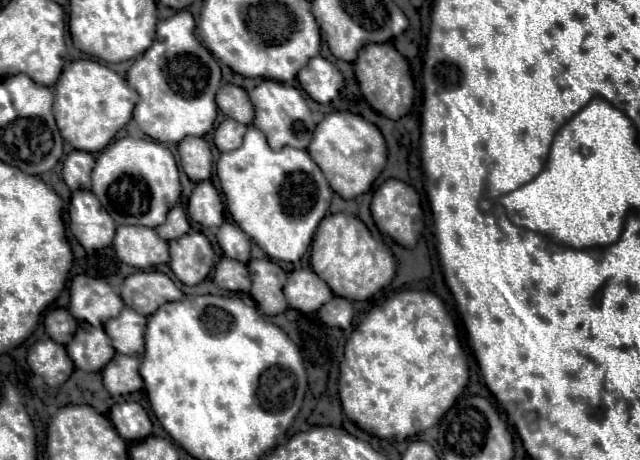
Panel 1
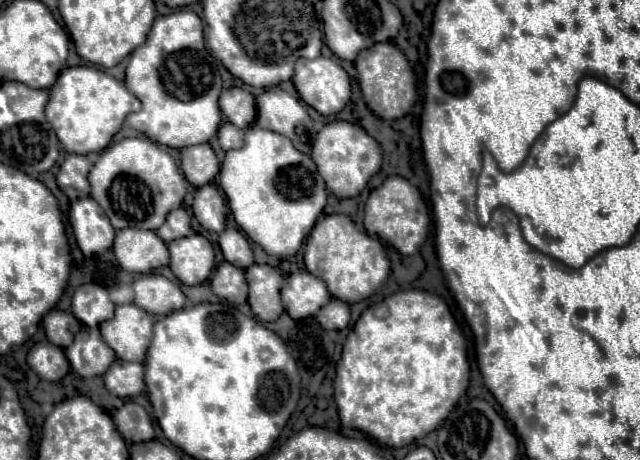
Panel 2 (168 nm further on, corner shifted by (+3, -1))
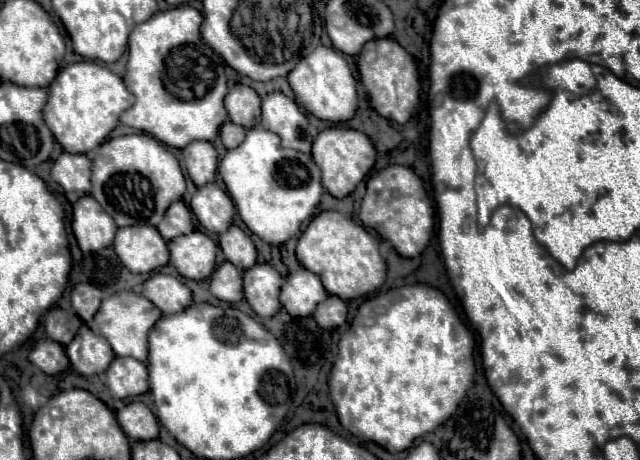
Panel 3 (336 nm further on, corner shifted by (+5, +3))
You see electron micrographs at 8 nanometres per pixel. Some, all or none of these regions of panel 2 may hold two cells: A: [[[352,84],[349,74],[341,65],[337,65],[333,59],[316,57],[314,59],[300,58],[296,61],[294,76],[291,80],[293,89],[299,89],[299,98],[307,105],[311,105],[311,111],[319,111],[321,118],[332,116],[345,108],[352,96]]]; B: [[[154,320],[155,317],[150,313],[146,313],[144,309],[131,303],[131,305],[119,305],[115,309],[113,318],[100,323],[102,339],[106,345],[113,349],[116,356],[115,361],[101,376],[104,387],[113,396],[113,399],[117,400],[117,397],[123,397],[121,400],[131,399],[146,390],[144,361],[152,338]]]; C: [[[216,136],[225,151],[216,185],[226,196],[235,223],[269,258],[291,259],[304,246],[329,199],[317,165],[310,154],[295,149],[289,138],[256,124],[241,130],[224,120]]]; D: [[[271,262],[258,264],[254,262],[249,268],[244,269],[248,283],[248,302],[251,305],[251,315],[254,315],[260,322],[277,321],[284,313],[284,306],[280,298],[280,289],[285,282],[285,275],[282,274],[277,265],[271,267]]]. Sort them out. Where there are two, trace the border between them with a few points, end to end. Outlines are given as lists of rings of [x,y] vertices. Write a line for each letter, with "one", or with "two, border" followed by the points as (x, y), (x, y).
A: one
B: two, border (116, 358), (141, 362), (143, 364)
C: two, border (244, 130), (243, 144), (239, 148), (232, 148), (225, 152)
D: one

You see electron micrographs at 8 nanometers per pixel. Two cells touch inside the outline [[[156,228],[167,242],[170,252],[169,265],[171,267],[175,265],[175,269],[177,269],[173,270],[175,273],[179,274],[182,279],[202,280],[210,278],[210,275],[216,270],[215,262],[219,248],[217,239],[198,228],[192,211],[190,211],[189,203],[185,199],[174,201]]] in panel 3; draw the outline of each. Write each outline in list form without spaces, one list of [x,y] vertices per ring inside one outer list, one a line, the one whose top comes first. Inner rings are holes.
[[[185,199],[174,201],[174,204],[167,209],[165,216],[159,225],[156,225],[159,233],[163,236],[166,242],[181,235],[192,233],[198,228],[195,223],[190,206]]]
[[[197,228],[192,233],[175,237],[167,242],[170,252],[169,265],[175,265],[175,273],[179,274],[182,279],[202,280],[209,279],[210,275],[216,270],[216,255],[218,252],[217,239],[208,235],[205,231]]]

